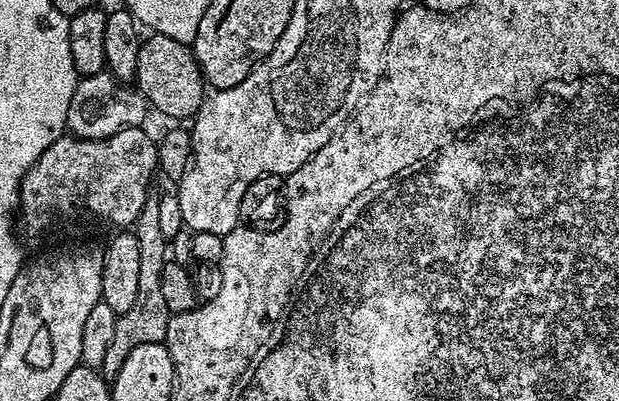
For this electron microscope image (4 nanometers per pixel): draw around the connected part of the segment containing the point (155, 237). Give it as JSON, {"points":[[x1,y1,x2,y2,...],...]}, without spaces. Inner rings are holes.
{"points":[[147,197,133,227,133,233,137,236,137,245,141,252,137,301,129,307,129,312,120,314,117,320,117,332,113,332,109,353,105,356,101,367,103,377,108,380,114,380,117,372,121,372,121,364,125,364,125,356,129,356,129,352,133,352,133,348,137,348,137,344,166,343,167,341,172,313,169,308,165,308,165,295,161,292,161,268,165,268,165,264,169,260,169,254,167,254,169,240,161,233,159,227,158,203,158,197]]}

